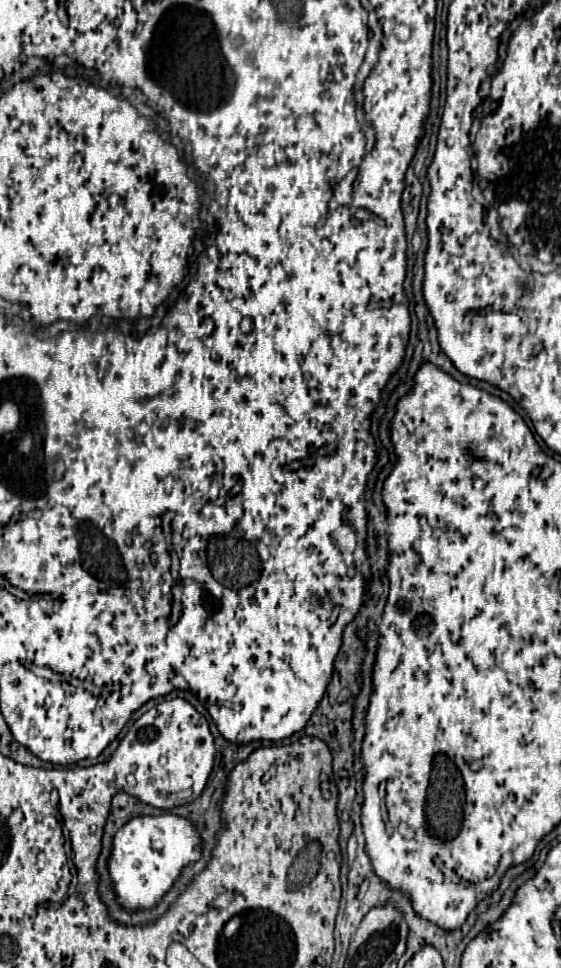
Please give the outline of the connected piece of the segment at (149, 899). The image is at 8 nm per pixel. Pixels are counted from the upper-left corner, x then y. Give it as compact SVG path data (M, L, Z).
M179 815L135 817L121 827L113 841L113 855L109 859L109 873L113 889L123 907L135 911L155 907L171 889L181 869L201 855L201 839L195 825Z

